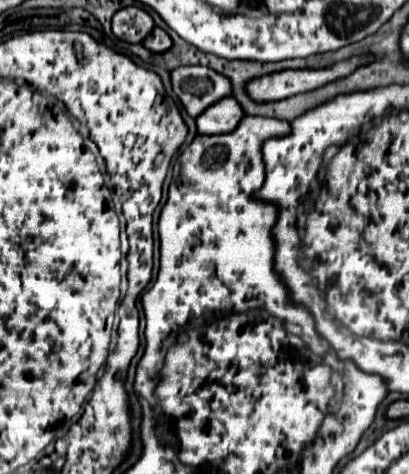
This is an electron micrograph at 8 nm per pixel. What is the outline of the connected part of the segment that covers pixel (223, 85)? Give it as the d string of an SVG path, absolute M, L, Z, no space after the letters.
M187 65L171 71L173 91L191 117L199 117L213 103L233 95L231 79L203 65Z

